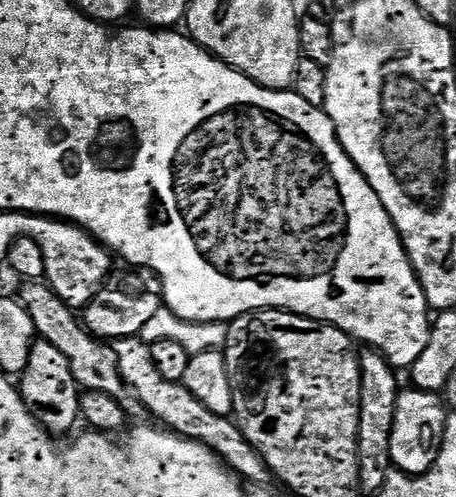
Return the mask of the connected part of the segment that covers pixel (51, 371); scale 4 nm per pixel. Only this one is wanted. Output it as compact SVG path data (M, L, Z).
M35 340L32 344L32 352L28 352L27 367L20 376L20 393L26 406L30 409L30 414L36 421L49 430L51 435L66 434L74 425L79 425L82 413L82 394L76 376L72 376L72 368L68 364L68 356L60 352L60 348L48 344L41 340Z

